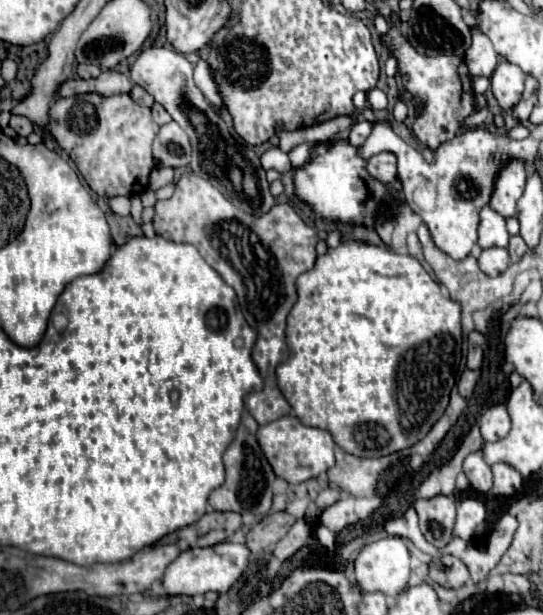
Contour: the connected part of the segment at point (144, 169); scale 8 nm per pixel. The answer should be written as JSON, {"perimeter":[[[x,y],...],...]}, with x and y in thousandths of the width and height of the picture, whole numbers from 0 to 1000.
{"perimeter":[[[158,151],[144,158],[114,158],[92,180],[92,216],[103,233],[129,252],[144,278],[184,320],[243,320],[273,304],[276,278],[287,272],[280,229],[291,203],[273,174],[243,164],[239,154],[188,158]]]}

